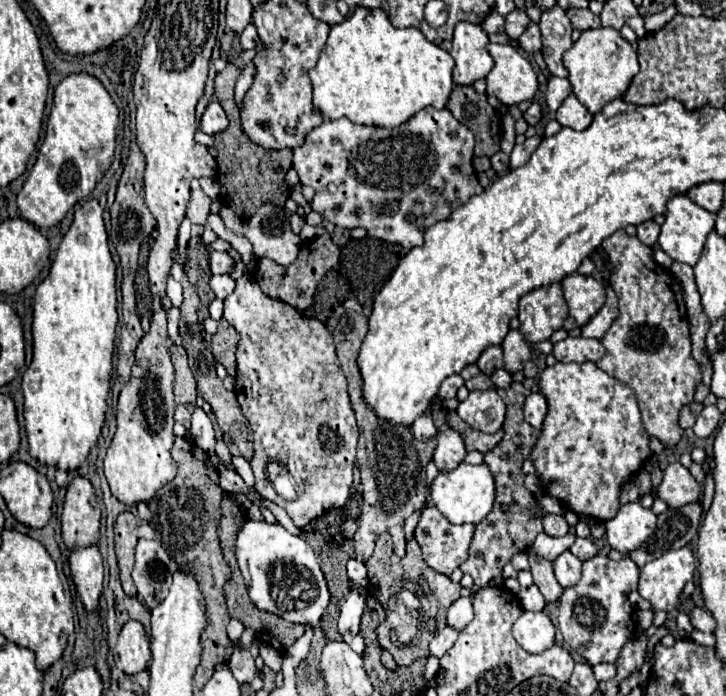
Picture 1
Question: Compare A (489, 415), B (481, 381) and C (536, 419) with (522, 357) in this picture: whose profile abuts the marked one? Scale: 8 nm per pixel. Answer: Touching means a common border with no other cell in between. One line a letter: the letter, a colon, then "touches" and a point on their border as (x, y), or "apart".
A: apart
B: apart
C: apart

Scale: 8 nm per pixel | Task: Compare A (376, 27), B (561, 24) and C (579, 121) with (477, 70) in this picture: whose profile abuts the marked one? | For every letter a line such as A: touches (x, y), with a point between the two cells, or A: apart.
A: touches (453, 68)
B: apart
C: apart

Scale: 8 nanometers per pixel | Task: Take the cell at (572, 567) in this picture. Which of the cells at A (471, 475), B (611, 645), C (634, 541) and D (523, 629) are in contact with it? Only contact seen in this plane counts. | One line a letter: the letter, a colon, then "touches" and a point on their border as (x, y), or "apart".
A: apart
B: touches (579, 578)
C: apart
D: apart

